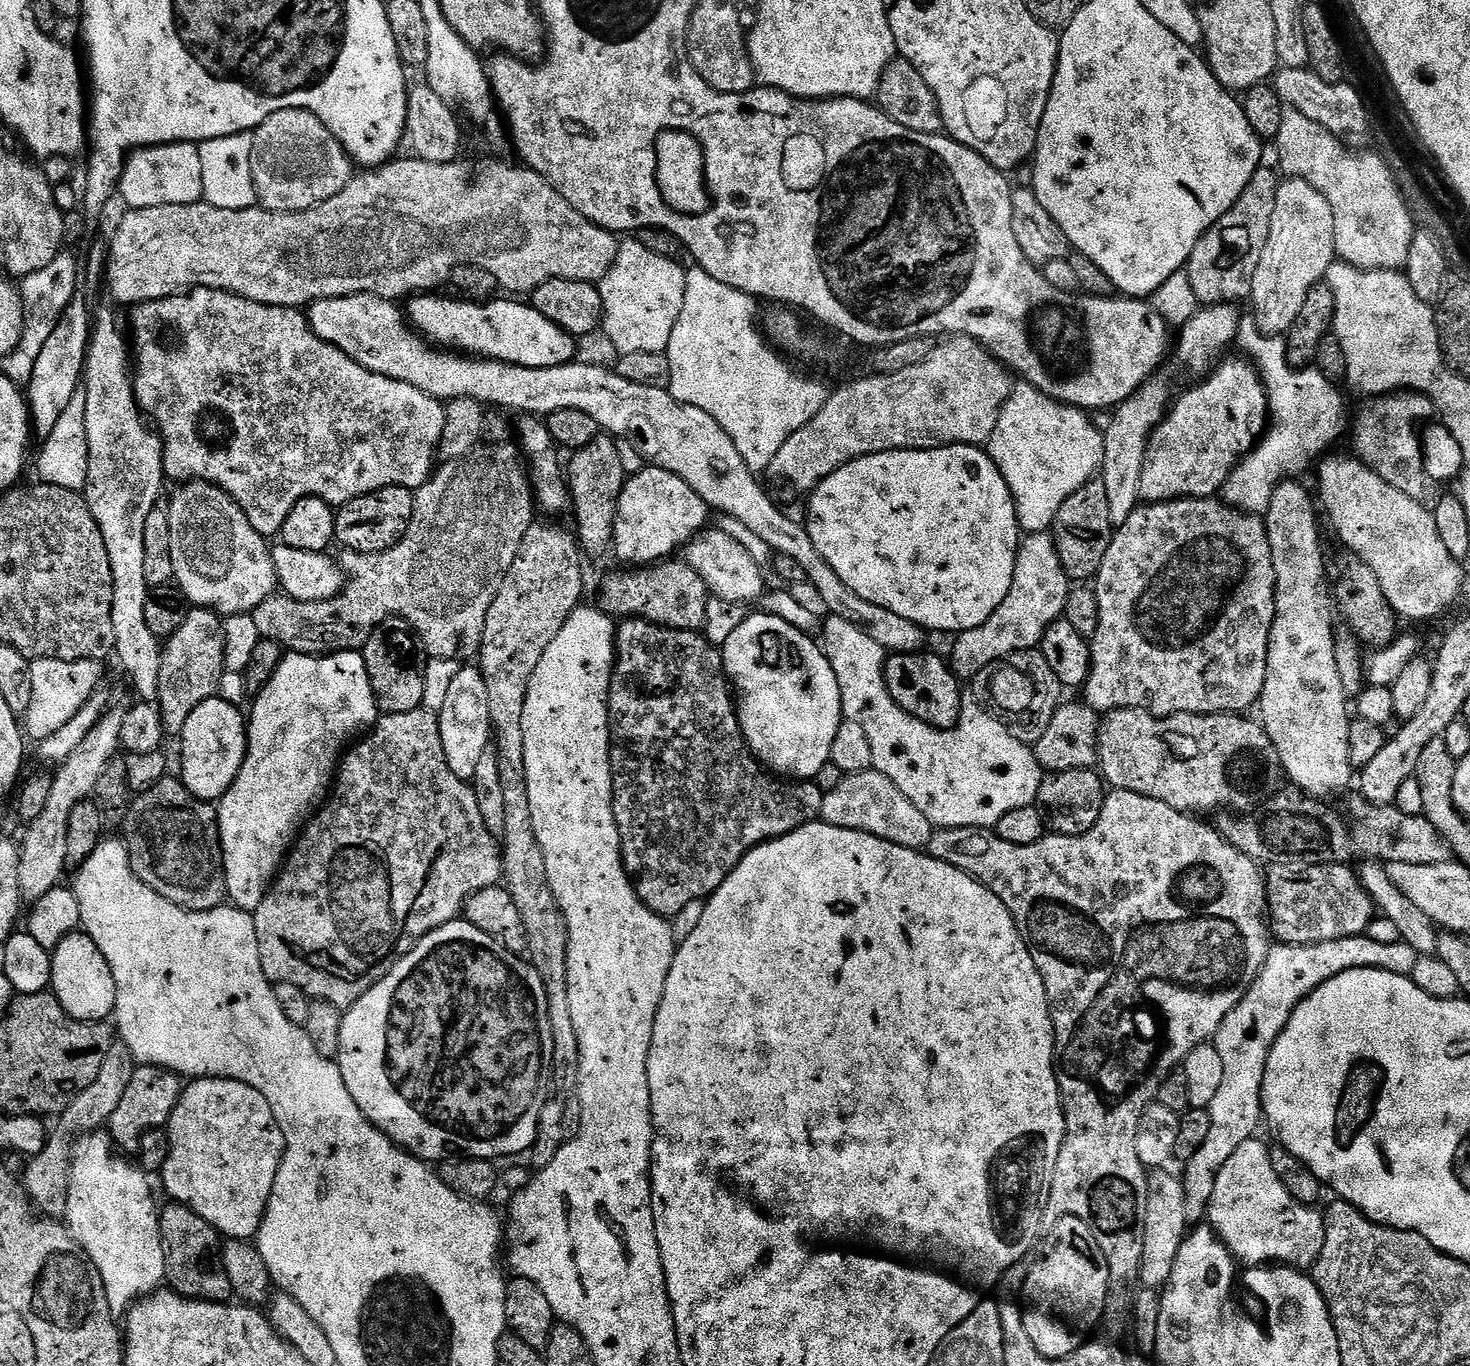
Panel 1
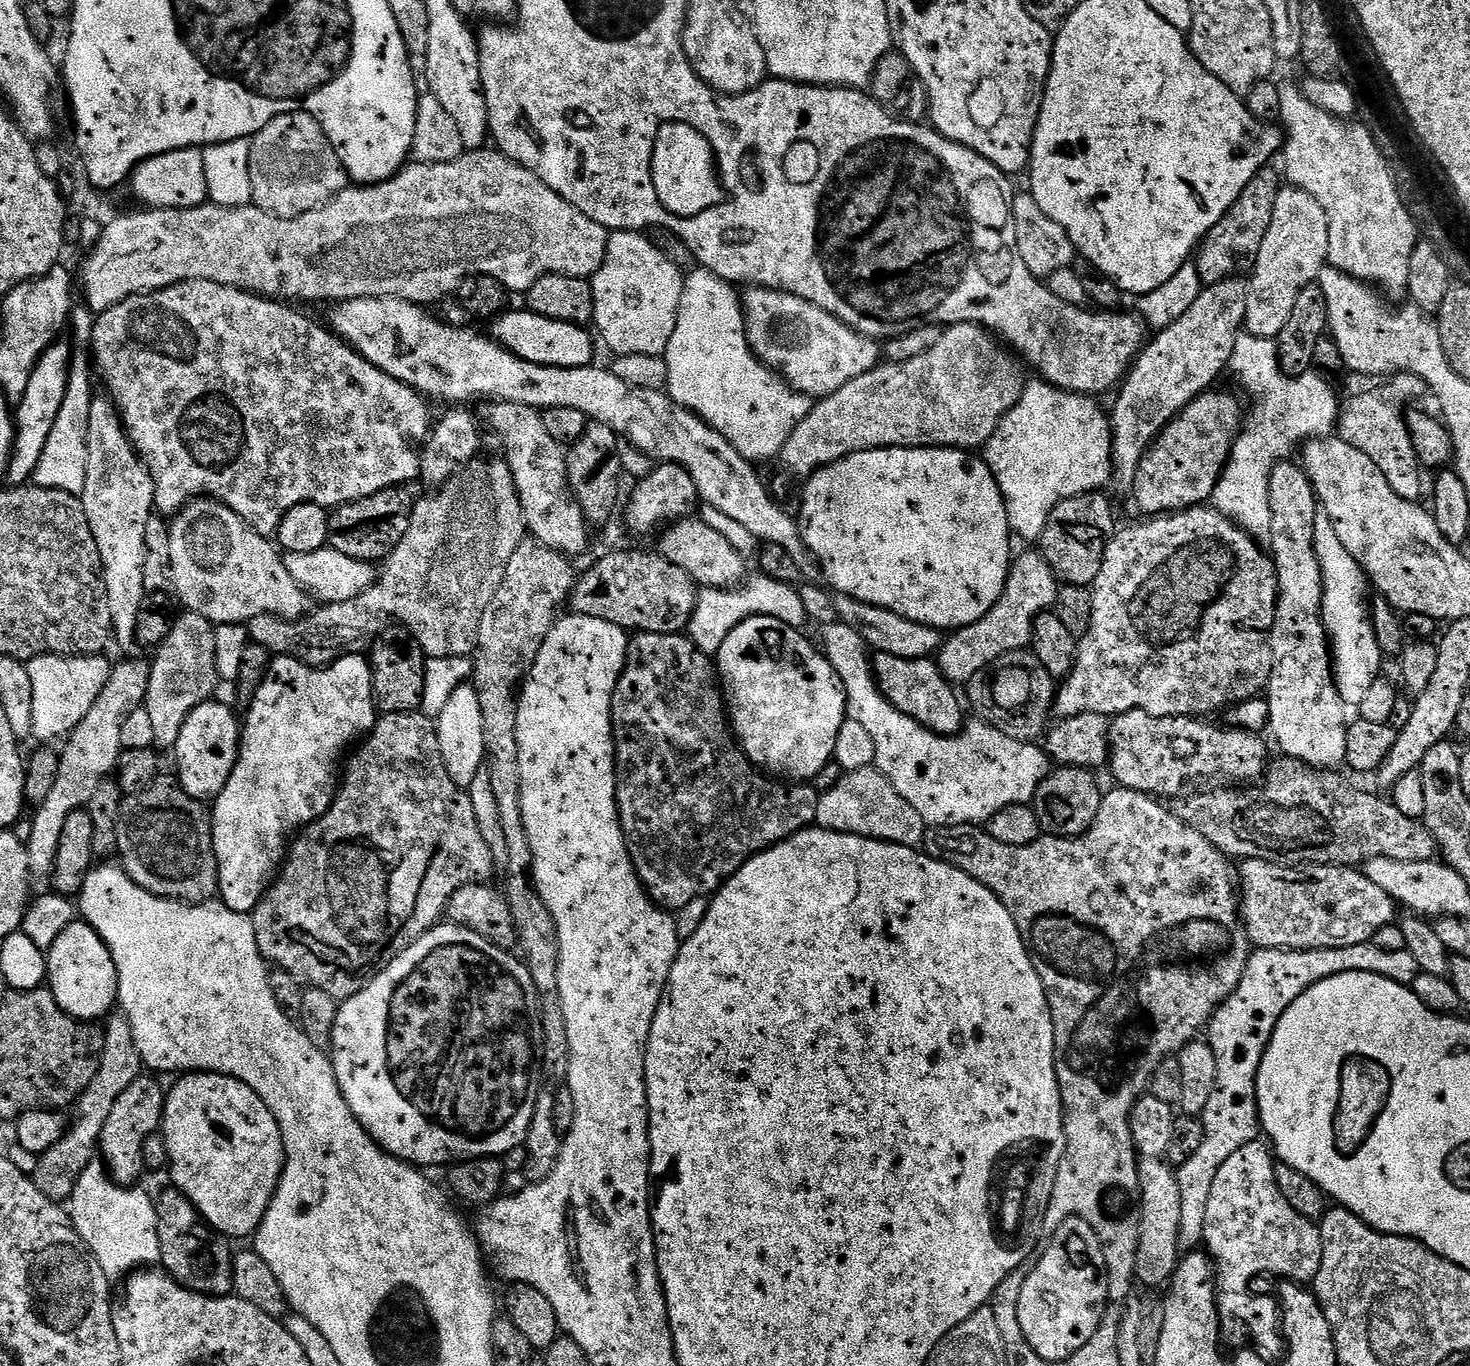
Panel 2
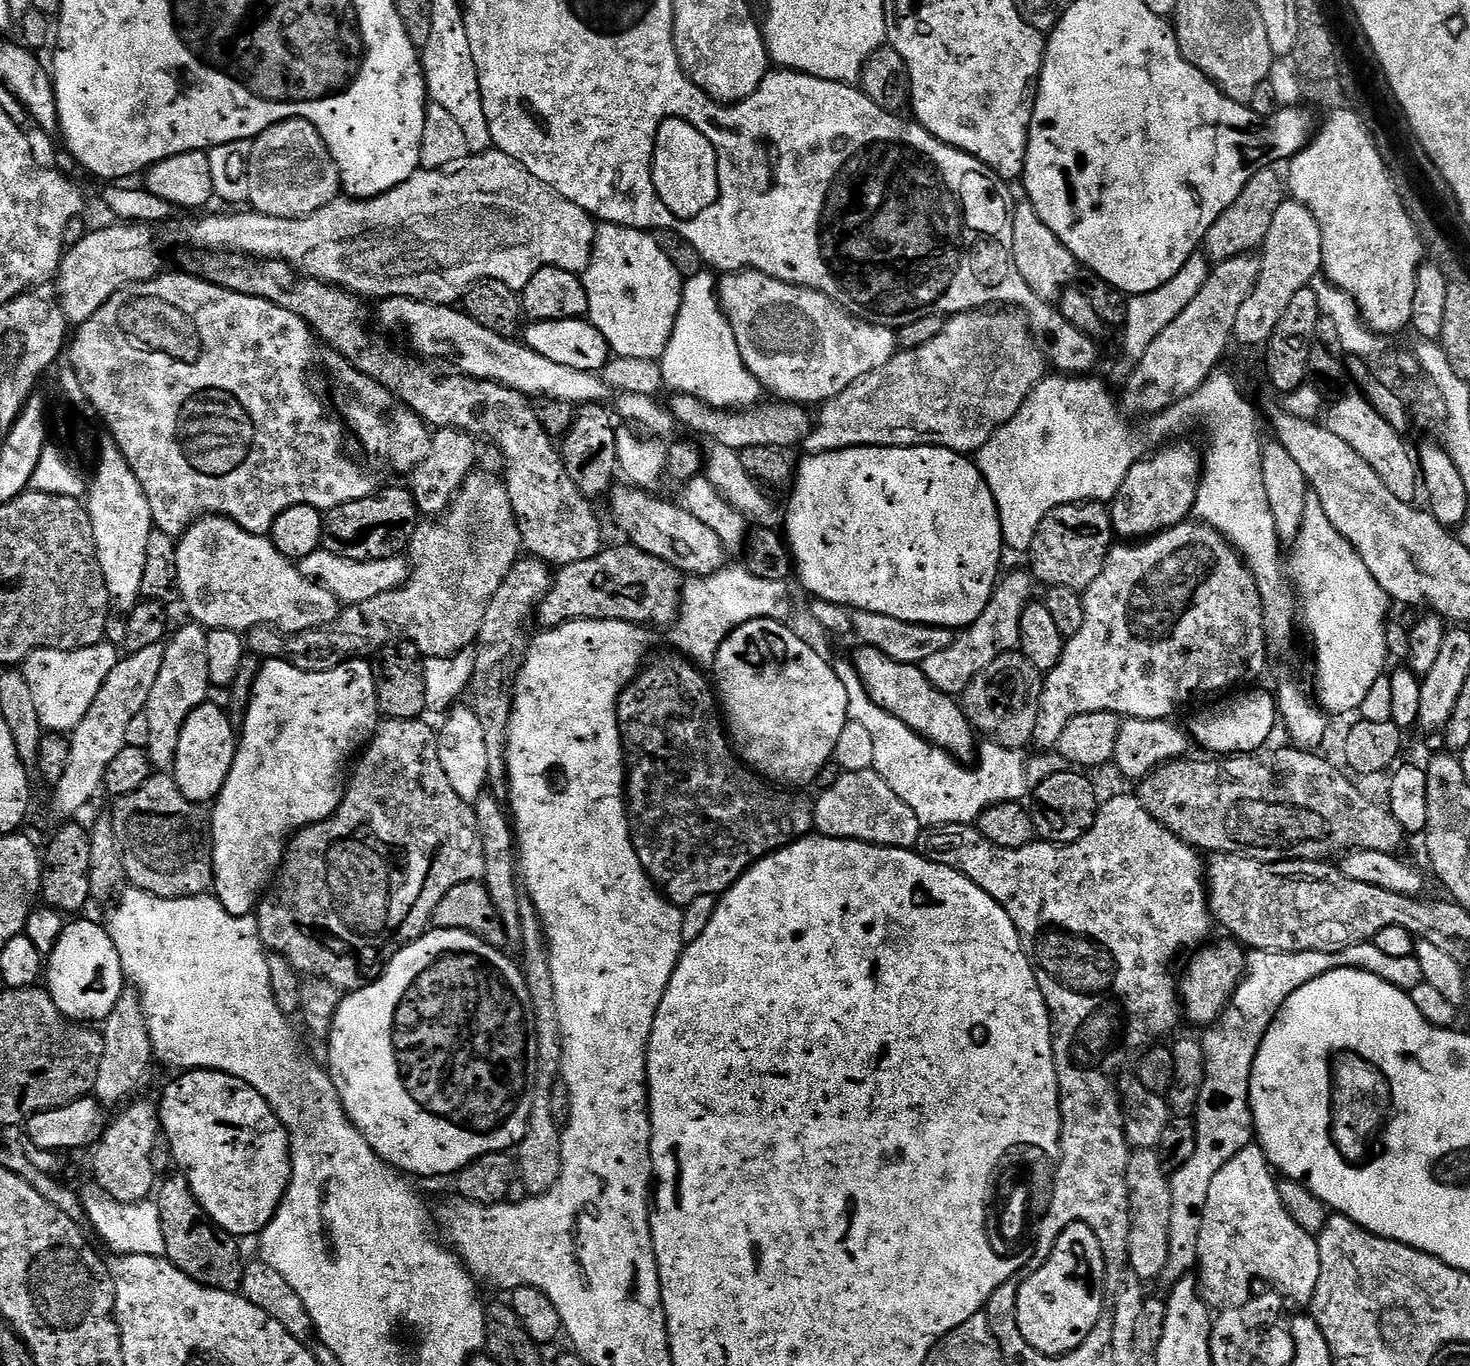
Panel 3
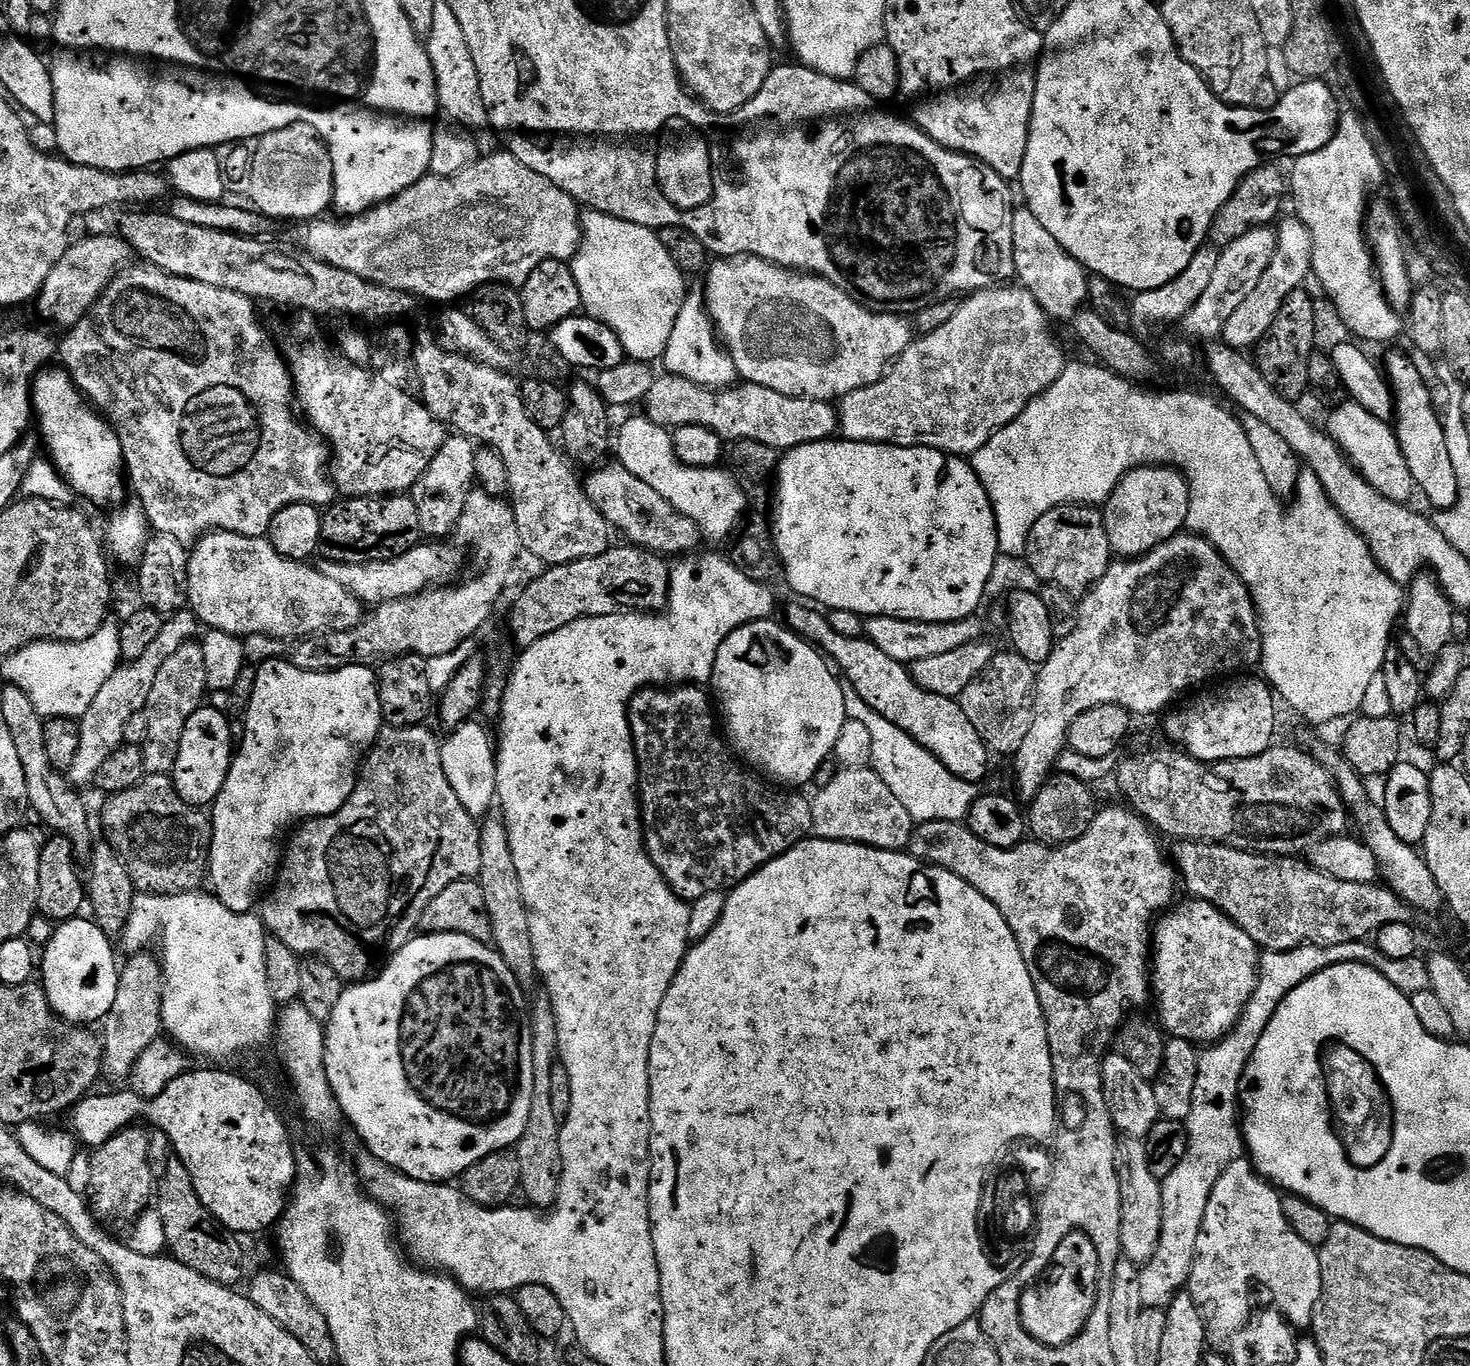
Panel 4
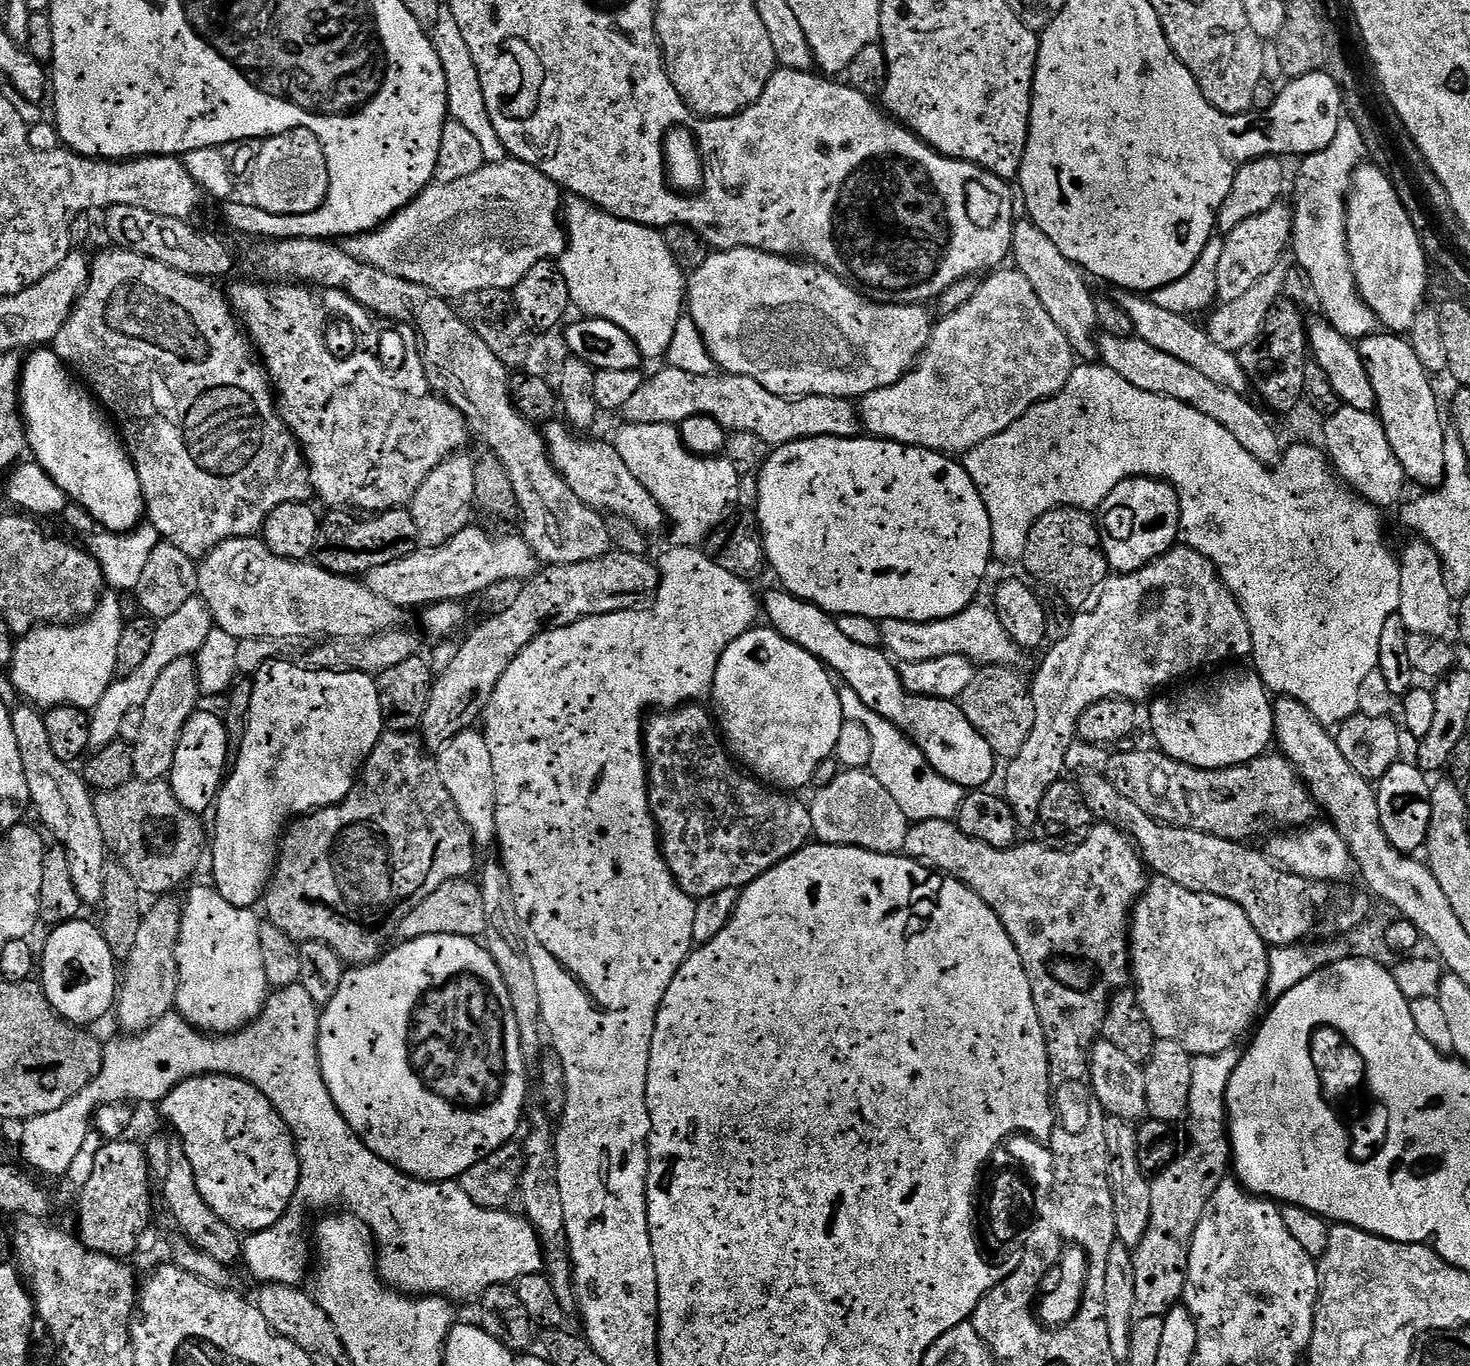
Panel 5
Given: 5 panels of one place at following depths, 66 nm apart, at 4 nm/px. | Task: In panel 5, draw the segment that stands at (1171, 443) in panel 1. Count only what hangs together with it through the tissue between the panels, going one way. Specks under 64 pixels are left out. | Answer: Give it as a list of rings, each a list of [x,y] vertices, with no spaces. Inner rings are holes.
[[[1135,476],[1110,490],[1108,497],[1099,506],[1098,525],[1101,548],[1109,569],[1116,574],[1138,572],[1177,547],[1182,536],[1180,499],[1165,480]]]

